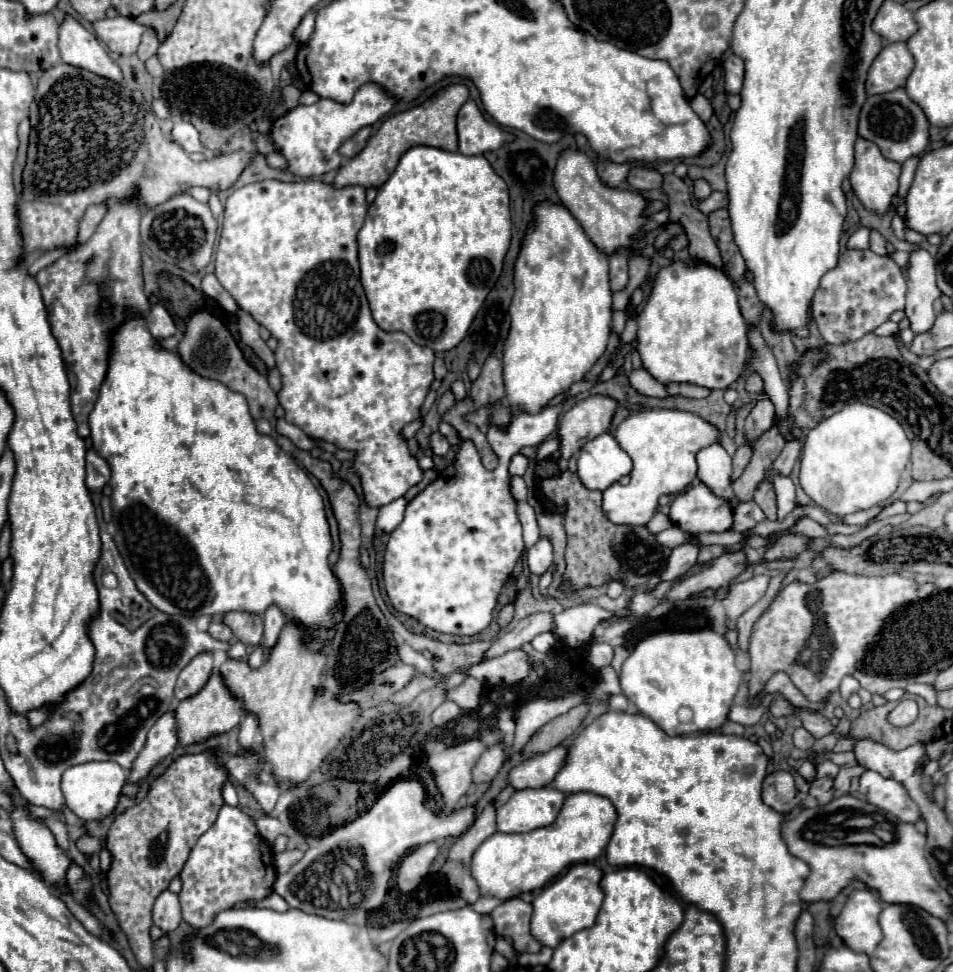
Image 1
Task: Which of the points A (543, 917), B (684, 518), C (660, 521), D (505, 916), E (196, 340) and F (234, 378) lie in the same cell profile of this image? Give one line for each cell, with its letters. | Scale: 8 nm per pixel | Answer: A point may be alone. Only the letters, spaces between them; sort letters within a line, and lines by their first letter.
A
B
C
D
E F

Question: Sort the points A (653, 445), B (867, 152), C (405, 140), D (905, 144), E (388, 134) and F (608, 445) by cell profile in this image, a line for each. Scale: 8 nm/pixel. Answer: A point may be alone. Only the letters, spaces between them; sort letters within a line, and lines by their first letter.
A
B
C E
D
F

